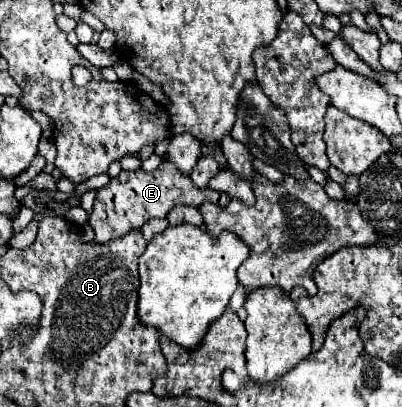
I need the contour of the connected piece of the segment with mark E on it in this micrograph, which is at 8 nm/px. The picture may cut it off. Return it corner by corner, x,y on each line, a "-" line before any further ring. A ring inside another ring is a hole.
161,163
155,171
151,171
151,173
145,173
145,171
133,171
133,173
127,173
127,171
121,171
121,175
119,177
115,177
115,179
111,179
111,183
107,185
107,187
101,187
99,191
97,191
97,199
95,199
95,205
93,205
93,211
89,213
89,225
93,227
93,231
95,231
95,241
97,243
107,243
107,241
111,241
111,239
115,239
115,237
123,237
123,235
127,235
129,231
133,231
133,229
141,229
149,219
153,219
153,217
165,217
175,205
189,205
189,207
199,207
201,203
205,203
205,201
211,201
211,203
215,203
215,205
221,205
221,199
225,201
225,197
221,197
219,193
215,193
215,191
211,191
209,187
205,187
205,189
199,189
199,187
195,187
193,183
191,183
191,179
189,177
185,177
183,173
179,173
179,169
173,165
173,163

